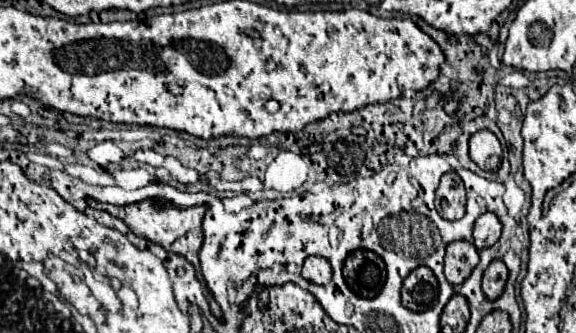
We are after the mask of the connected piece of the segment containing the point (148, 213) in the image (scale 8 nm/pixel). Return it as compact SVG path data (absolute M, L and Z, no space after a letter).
M139 202L139 204L129 204L123 206L123 222L137 234L143 236L159 246L163 246L167 252L173 254L181 254L185 256L197 270L197 276L201 278L201 266L199 266L199 248L203 244L203 230L201 230L201 222L203 222L203 214L205 214L205 206L195 206L195 208L187 208L187 210L179 210L179 208L157 208L153 202Z

